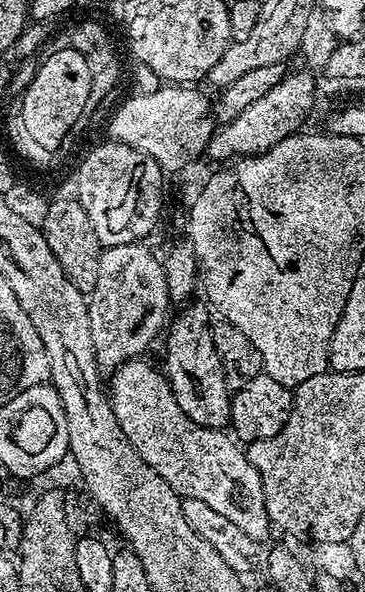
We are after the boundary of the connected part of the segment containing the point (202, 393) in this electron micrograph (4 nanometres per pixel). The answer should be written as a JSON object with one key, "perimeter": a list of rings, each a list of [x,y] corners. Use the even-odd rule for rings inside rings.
{"perimeter":[[[199,300],[195,306],[186,304],[178,315],[173,315],[166,338],[166,366],[164,373],[170,381],[176,404],[184,408],[184,416],[204,427],[220,430],[230,426],[231,387],[226,387],[228,375],[222,367],[216,344],[212,340],[212,314],[205,301]]]}

